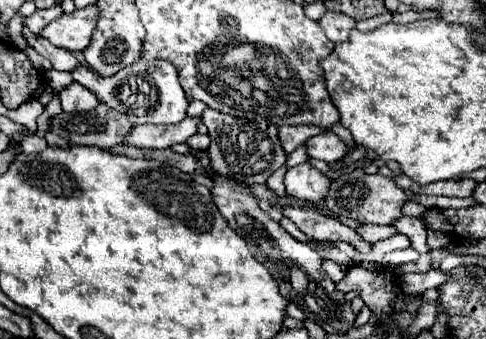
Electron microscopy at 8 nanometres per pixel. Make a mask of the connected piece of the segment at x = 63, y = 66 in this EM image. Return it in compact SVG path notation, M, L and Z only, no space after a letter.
M23 22L23 32L21 32L21 34L23 34L23 38L27 40L27 44L29 44L31 48L35 48L41 56L45 56L45 58L51 60L51 64L53 64L55 70L67 70L67 72L71 72L73 68L79 66L79 60L77 60L71 52L67 52L67 50L63 50L63 48L57 48L57 46L49 44L49 40L45 40L45 38L41 38L41 36L37 36L37 34L33 34L33 32L29 32L29 30L25 28L25 22Z

